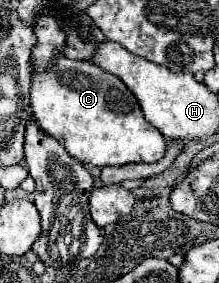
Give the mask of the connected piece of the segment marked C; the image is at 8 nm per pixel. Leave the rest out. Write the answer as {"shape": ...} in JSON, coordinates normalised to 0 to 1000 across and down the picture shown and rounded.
{"shape":[[[288,194],[251,201],[251,223],[215,258],[142,258],[142,413],[187,456],[251,484],[324,555],[370,576],[416,576],[443,590],[571,583],[571,576],[699,576],[753,548],[763,498],[735,463],[662,428],[616,336],[571,307],[525,265],[434,237],[416,216],[342,216]]]}

